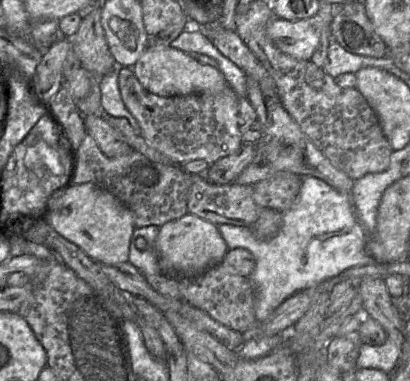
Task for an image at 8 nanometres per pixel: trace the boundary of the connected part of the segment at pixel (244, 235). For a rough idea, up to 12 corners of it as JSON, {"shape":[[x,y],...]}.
{"shape":[[302,176],[277,235],[222,224],[255,258],[258,323],[375,262],[351,196]]}

